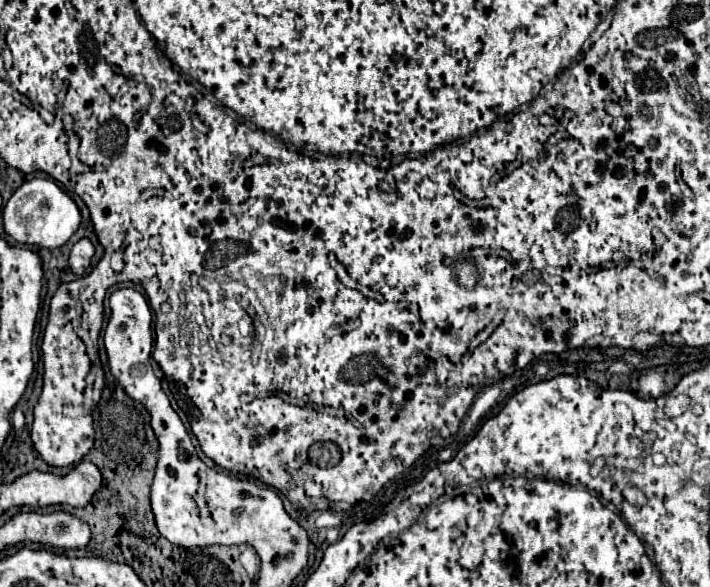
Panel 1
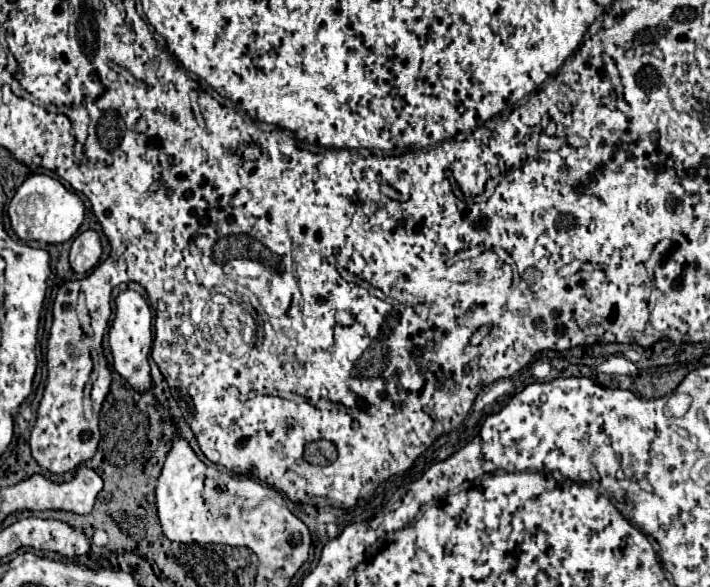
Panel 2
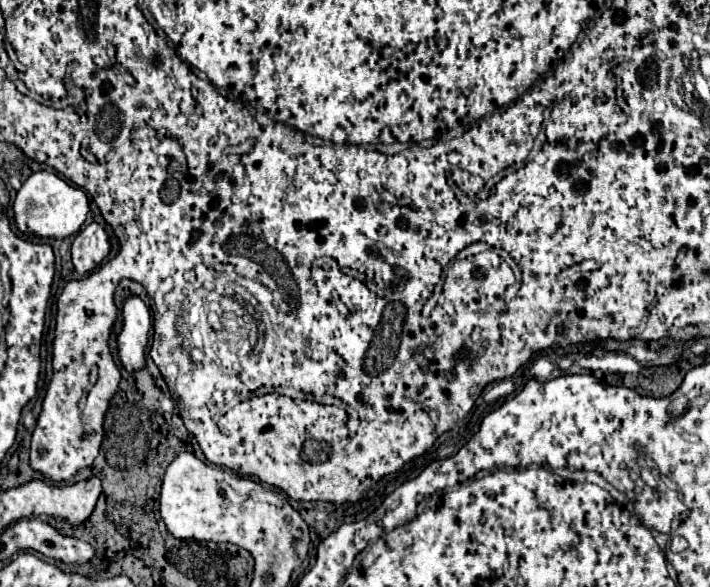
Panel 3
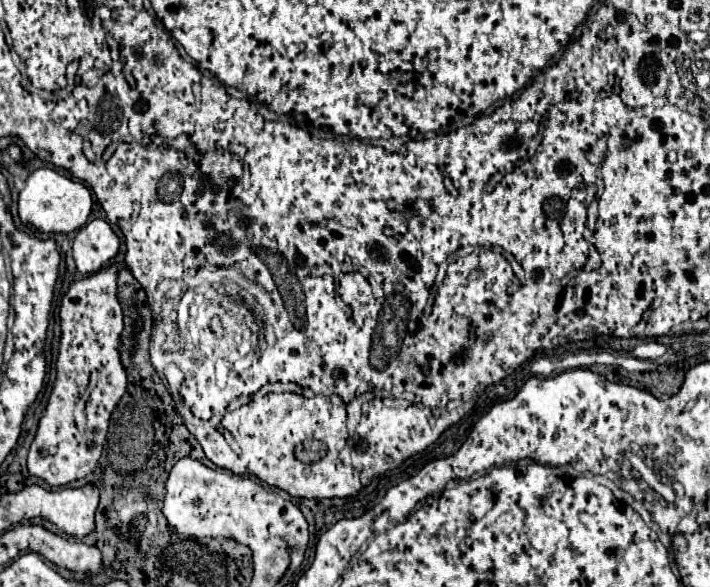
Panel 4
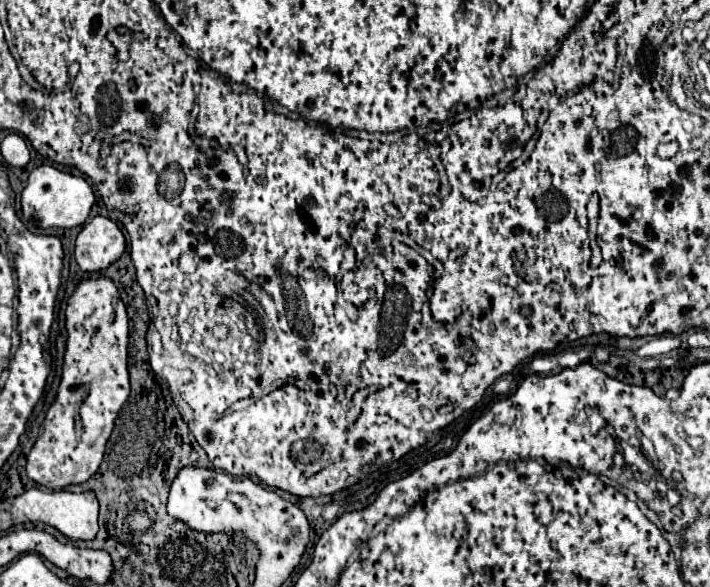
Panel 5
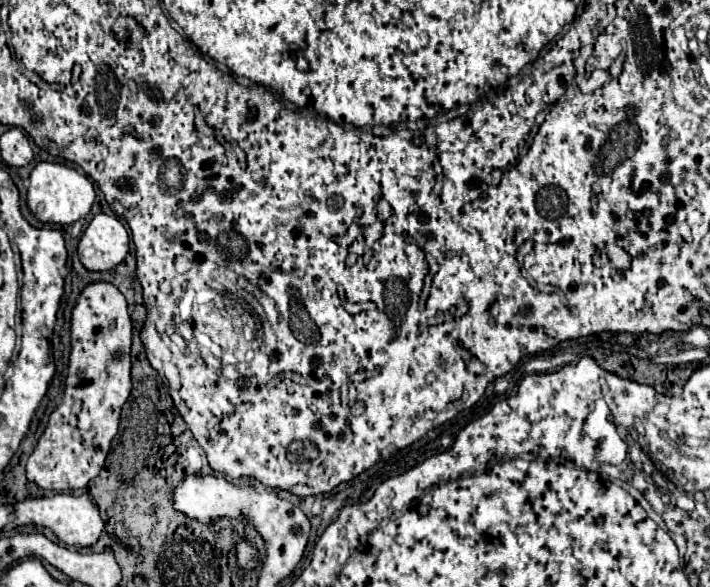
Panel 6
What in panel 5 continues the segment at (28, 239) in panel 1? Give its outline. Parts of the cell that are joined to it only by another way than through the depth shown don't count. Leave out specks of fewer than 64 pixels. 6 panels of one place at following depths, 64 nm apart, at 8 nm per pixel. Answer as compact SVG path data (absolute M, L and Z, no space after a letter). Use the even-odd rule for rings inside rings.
M42 164L30 172L28 184L22 192L22 212L26 218L38 222L40 228L74 228L86 222L94 204L94 190L82 176Z

